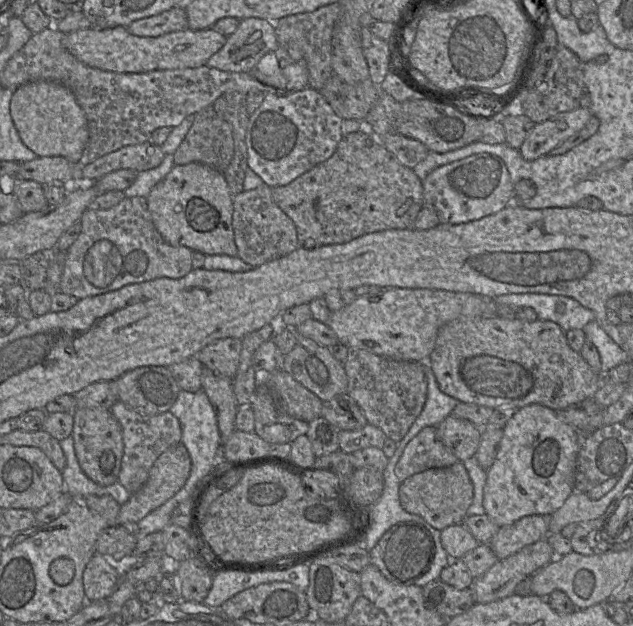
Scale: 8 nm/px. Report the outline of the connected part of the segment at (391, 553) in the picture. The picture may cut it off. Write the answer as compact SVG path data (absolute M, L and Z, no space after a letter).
M419 516L418 521L402 519L380 538L370 551L370 562L391 582L398 585L423 587L439 579L440 573L451 561L440 541L441 531Z

